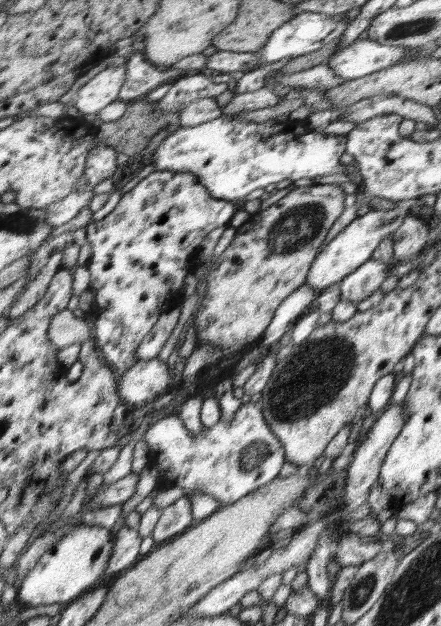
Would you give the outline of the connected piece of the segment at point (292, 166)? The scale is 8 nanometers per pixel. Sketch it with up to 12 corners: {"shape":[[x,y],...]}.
{"shape":[[237,114],[182,127],[156,171],[235,202],[283,179],[347,173],[346,136]]}

